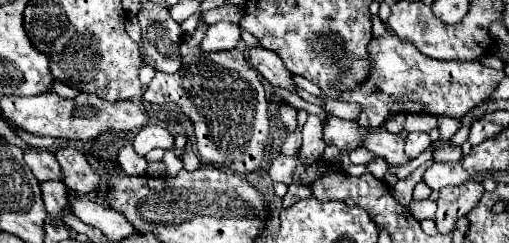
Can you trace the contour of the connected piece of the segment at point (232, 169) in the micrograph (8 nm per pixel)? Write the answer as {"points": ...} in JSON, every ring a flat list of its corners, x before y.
{"points":[[200,22,192,38,184,36,180,46,180,70,174,74,158,72,142,98,158,106,176,106,186,114,192,122,198,154,204,162,212,162,216,168,236,176,248,176,260,168,268,146,266,92,258,72,248,64,240,50,214,54,198,52,206,28,208,24]]}

